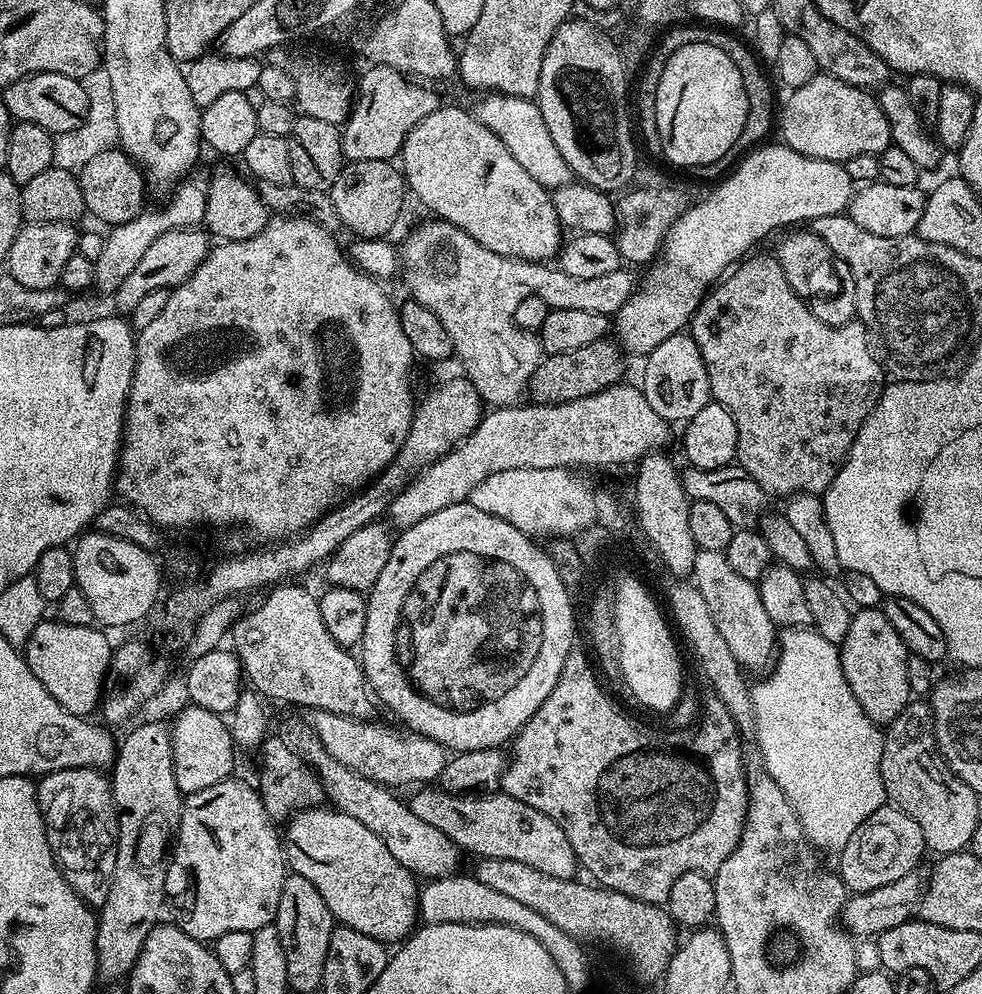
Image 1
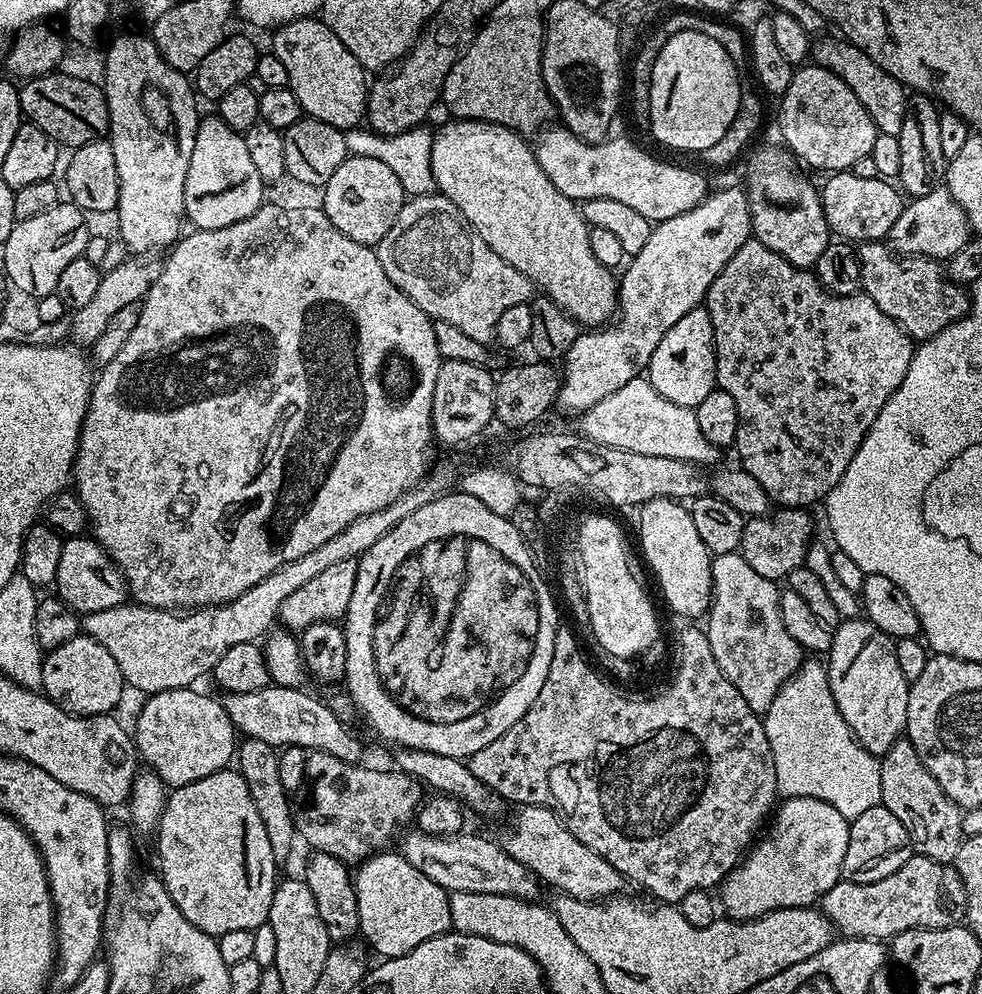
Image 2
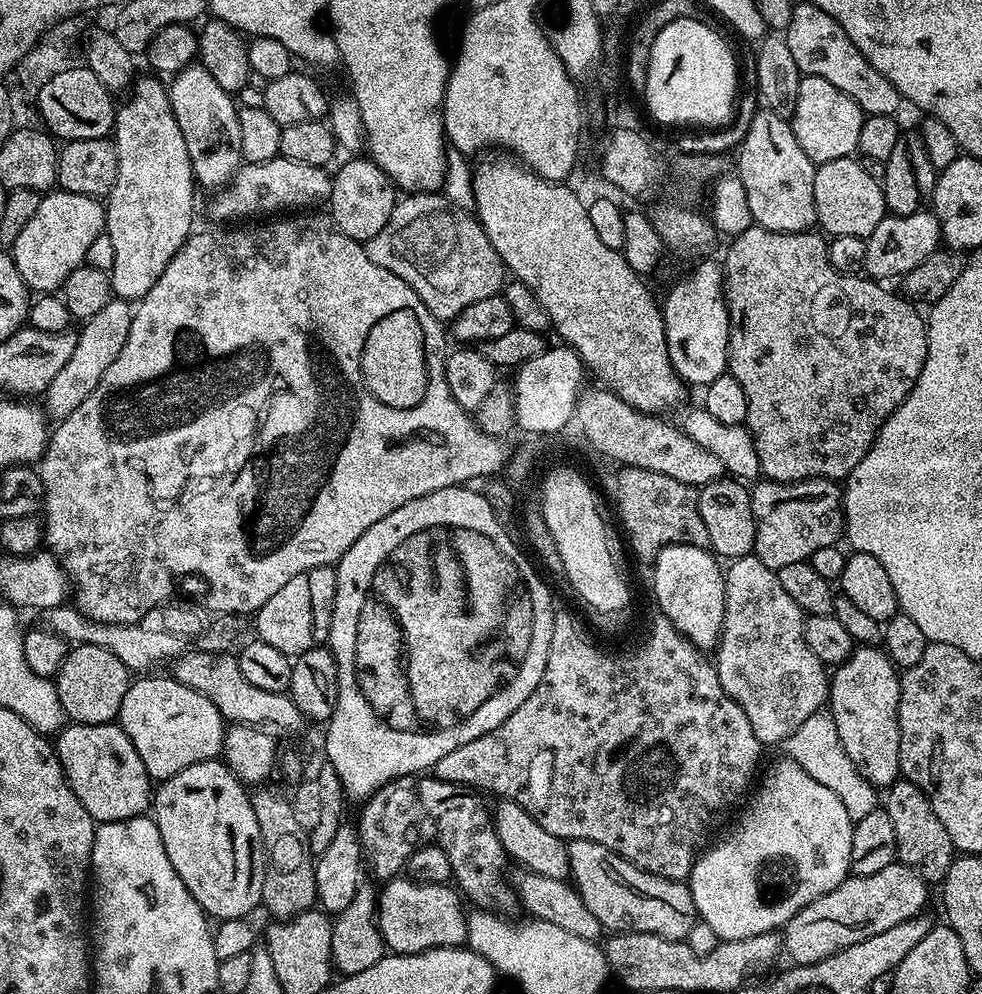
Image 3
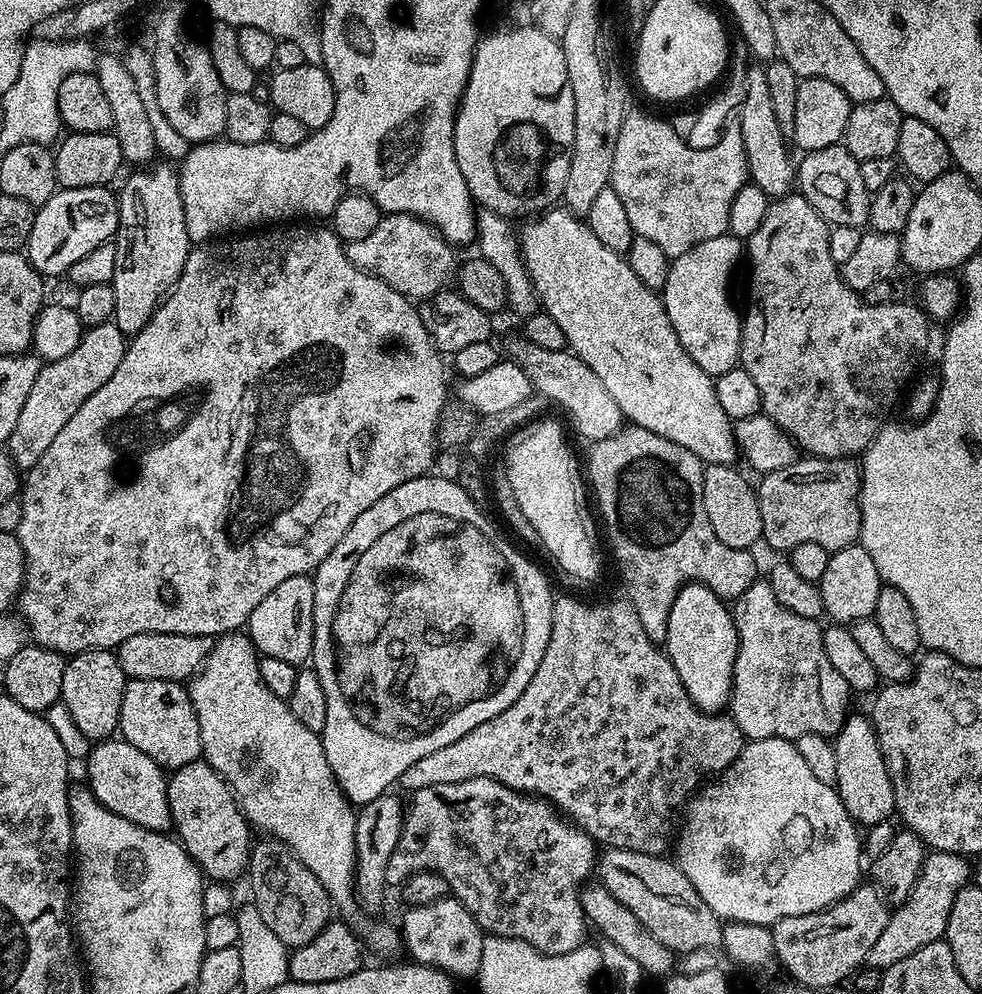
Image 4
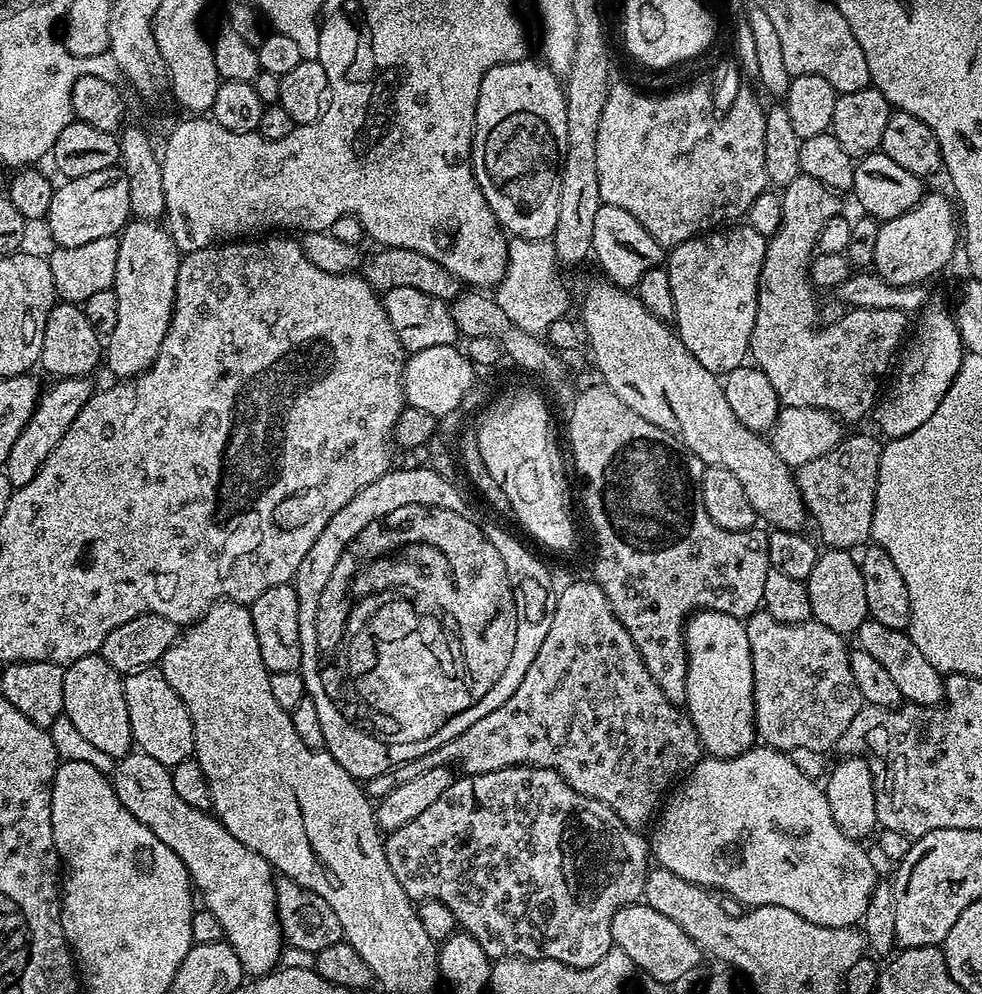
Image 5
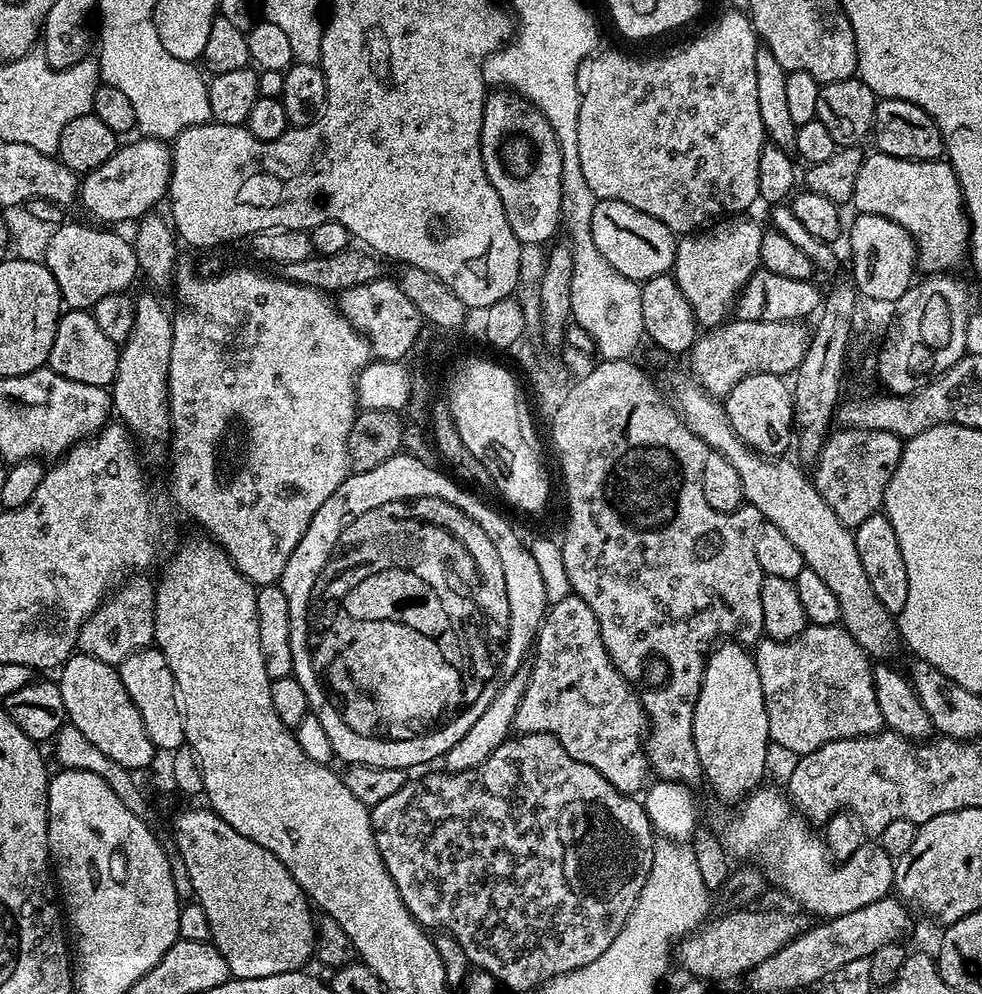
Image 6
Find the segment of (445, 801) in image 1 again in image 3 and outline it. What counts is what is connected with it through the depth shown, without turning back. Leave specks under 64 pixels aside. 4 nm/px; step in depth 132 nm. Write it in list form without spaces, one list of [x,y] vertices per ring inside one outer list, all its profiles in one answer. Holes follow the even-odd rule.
[[[571,841],[568,864],[575,889],[586,902],[587,909],[609,933],[645,932],[684,942],[698,923],[694,898],[687,883],[642,870],[598,842]]]

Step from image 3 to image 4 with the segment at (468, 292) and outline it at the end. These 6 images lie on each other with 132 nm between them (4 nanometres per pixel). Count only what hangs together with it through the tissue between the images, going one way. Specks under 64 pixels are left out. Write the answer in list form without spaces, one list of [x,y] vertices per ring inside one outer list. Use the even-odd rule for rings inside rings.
[[[389,212],[381,215],[378,226],[374,226],[366,238],[349,240],[344,253],[358,270],[366,275],[386,282],[394,290],[416,302],[423,302],[435,292],[445,291],[448,279],[453,279],[458,268],[457,249],[448,243],[440,229],[416,216]]]

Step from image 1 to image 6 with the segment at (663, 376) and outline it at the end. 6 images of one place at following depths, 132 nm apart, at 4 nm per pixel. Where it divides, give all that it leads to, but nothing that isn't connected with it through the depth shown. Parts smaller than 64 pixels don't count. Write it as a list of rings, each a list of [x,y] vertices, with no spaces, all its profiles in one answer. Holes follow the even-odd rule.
[[[749,215],[728,216],[679,239],[672,274],[679,289],[694,310],[697,323],[704,328],[722,324],[733,309],[744,284],[761,267],[763,227]]]

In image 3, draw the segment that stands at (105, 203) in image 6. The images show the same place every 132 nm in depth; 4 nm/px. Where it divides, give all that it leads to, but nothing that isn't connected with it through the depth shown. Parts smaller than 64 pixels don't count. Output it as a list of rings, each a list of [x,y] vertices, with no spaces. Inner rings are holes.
[[[52,190],[43,197],[37,213],[30,222],[26,222],[22,234],[10,246],[10,255],[18,266],[18,274],[22,274],[24,285],[36,294],[52,294],[63,285],[69,274],[85,263],[90,244],[103,233],[106,228],[106,208],[97,197],[83,196],[63,190]]]

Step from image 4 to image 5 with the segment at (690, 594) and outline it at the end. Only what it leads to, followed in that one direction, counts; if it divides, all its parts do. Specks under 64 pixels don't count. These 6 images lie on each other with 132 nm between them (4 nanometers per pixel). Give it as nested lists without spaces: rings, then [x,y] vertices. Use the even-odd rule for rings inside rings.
[[[694,612],[684,625],[688,651],[686,714],[692,719],[703,751],[729,760],[757,743],[754,714],[754,668],[745,621],[721,612]]]

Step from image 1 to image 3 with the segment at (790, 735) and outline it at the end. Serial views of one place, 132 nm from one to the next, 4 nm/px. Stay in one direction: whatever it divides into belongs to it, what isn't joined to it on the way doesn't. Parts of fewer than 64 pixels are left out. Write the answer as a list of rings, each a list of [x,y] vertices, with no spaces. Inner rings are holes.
[[[821,710],[806,718],[806,722],[802,722],[802,726],[798,726],[798,730],[794,730],[794,734],[788,737],[787,748],[790,759],[802,766],[802,770],[806,770],[806,774],[810,774],[814,782],[822,782],[826,790],[834,790],[834,794],[838,794],[842,806],[846,806],[853,822],[866,818],[866,814],[878,807],[877,789],[868,784],[862,774],[858,774],[854,762],[846,758],[846,750],[842,750],[842,742],[834,726],[834,718],[827,711]]]

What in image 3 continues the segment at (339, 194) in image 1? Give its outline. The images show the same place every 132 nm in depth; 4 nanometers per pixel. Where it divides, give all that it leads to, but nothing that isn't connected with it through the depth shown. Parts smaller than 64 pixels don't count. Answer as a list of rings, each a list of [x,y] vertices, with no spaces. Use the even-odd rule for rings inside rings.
[[[371,158],[348,159],[350,160],[346,161],[332,176],[330,197],[332,216],[330,215],[330,220],[342,234],[366,242],[370,238],[374,238],[374,234],[378,234],[378,230],[382,230],[382,226],[386,226],[386,222],[390,222],[390,214],[398,199],[398,189],[392,183],[391,178]]]

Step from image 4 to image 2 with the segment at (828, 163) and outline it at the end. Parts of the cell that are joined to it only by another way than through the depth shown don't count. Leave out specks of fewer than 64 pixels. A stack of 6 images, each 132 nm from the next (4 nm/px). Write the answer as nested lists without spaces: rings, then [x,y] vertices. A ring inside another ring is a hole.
[[[852,171],[833,172],[819,189],[829,233],[844,242],[880,242],[898,222],[906,200],[895,183],[879,176],[858,178]]]

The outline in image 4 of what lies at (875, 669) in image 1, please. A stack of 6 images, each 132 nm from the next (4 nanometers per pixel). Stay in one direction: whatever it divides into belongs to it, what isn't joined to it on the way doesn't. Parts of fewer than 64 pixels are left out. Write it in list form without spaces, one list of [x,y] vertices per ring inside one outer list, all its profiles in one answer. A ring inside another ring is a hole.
[[[849,714],[834,737],[832,749],[834,763],[838,769],[834,787],[850,819],[860,826],[892,820],[896,810],[894,786],[890,782],[888,767],[871,719],[867,715]]]

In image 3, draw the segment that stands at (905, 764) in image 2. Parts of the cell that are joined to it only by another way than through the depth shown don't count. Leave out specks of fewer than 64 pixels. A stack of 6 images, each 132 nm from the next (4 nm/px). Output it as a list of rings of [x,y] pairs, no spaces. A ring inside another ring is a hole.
[[[903,778],[895,780],[882,800],[884,811],[890,814],[890,822],[894,822],[894,838],[896,839],[896,860],[906,867],[914,869],[926,882],[943,881],[950,870],[954,859],[954,849],[950,834],[946,834],[946,826],[938,822],[938,814],[930,806],[928,797],[918,786]]]

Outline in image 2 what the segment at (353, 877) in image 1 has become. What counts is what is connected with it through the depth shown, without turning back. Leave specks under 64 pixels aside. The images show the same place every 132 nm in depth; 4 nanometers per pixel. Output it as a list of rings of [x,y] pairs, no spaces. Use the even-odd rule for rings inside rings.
[[[377,851],[355,869],[354,879],[360,919],[359,935],[365,936],[363,939],[367,947],[375,955],[377,952],[377,957],[393,960],[402,954],[410,954],[410,950],[422,946],[422,942],[441,936],[452,928],[450,893],[426,874],[422,874],[417,867],[412,866],[399,851]]]

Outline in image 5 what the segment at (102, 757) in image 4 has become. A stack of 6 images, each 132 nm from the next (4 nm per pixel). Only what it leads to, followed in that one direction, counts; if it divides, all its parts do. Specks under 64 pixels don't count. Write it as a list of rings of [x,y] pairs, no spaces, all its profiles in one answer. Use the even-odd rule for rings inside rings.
[[[133,750],[115,761],[110,773],[118,802],[138,818],[182,862],[192,879],[203,907],[218,918],[224,940],[238,954],[249,977],[267,976],[281,963],[282,937],[276,913],[276,880],[271,864],[254,850],[242,846],[230,830],[205,809],[189,806],[178,798],[172,773],[162,762],[154,762],[150,754]]]

